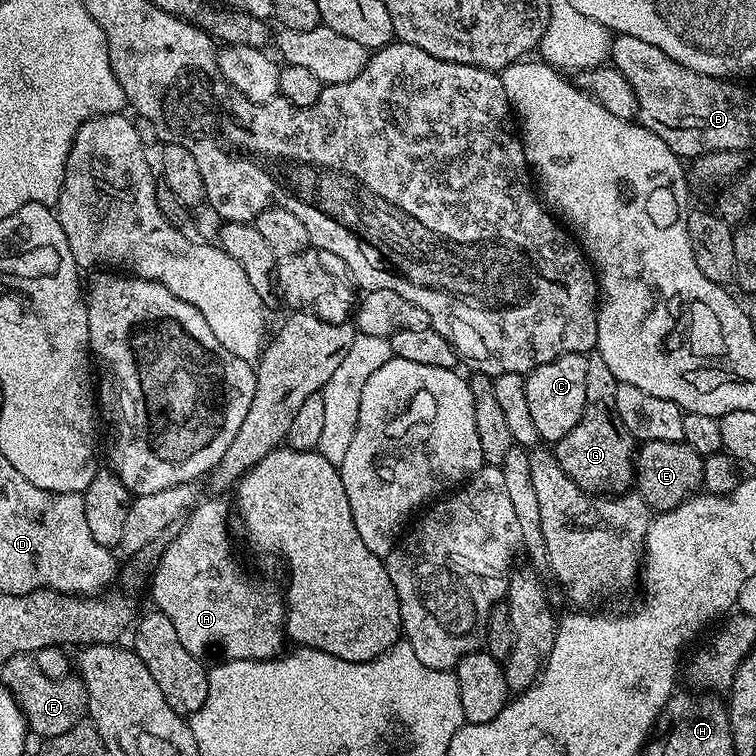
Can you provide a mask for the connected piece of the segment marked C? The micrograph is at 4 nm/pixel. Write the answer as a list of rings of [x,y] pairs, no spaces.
[[[583,352],[562,354],[524,376],[526,403],[541,441],[554,446],[562,438],[566,438],[566,434],[570,434],[574,426],[578,426],[578,418],[582,418],[582,410],[586,406],[587,365],[588,356]]]

